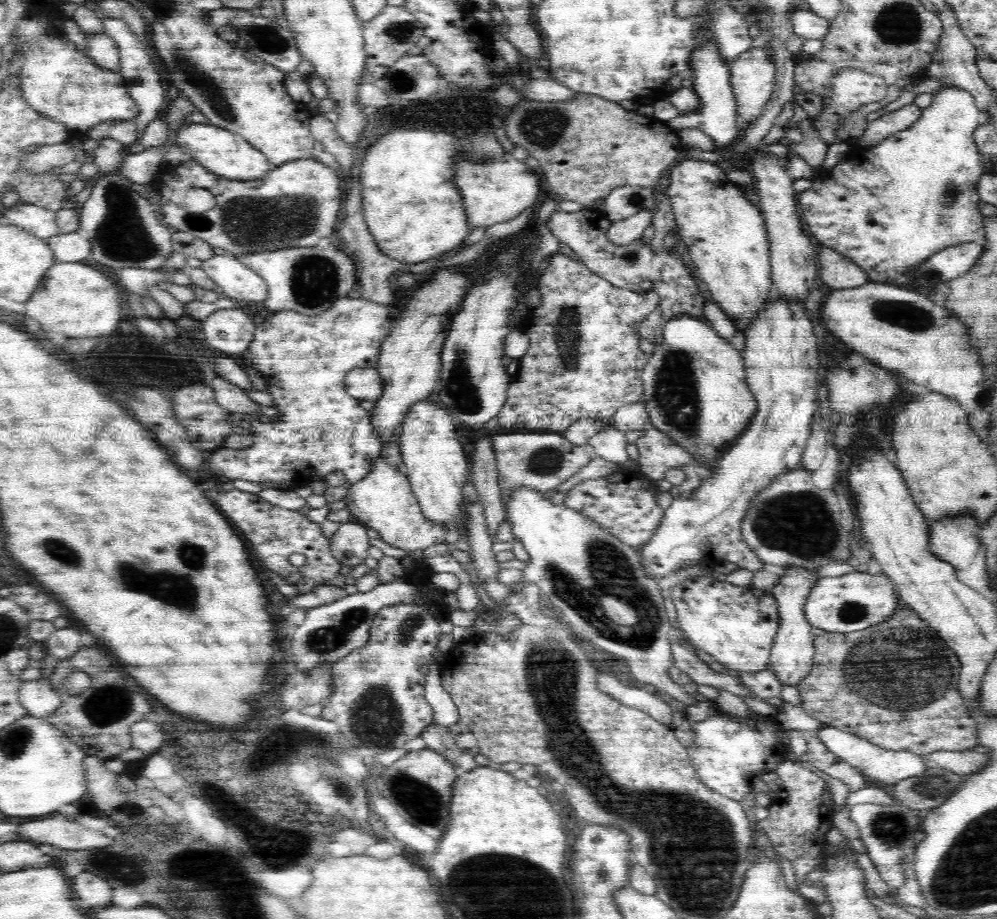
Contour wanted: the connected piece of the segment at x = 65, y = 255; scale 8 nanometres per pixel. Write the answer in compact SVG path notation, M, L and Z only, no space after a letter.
M78 231L49 237L47 244L59 262L87 262L90 257L90 241Z

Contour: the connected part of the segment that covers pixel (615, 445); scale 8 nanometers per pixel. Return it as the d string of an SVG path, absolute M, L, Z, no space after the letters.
M609 425L604 430L600 430L598 434L594 434L587 446L596 457L613 463L621 463L629 460L628 453L626 453L627 444L624 433Z

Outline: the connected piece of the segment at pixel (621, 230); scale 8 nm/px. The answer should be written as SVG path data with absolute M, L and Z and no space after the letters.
M654 204L652 208L640 210L636 216L630 216L628 220L614 222L614 224L609 226L606 238L608 238L614 246L626 246L626 244L632 244L636 238L642 236L644 229L651 225L656 208L657 204Z

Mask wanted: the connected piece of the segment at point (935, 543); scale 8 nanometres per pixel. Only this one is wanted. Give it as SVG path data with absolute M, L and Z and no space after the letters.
M964 513L955 517L948 516L935 521L929 520L928 549L938 560L949 562L958 570L965 570L974 562L981 541L978 539L980 521L972 513Z

